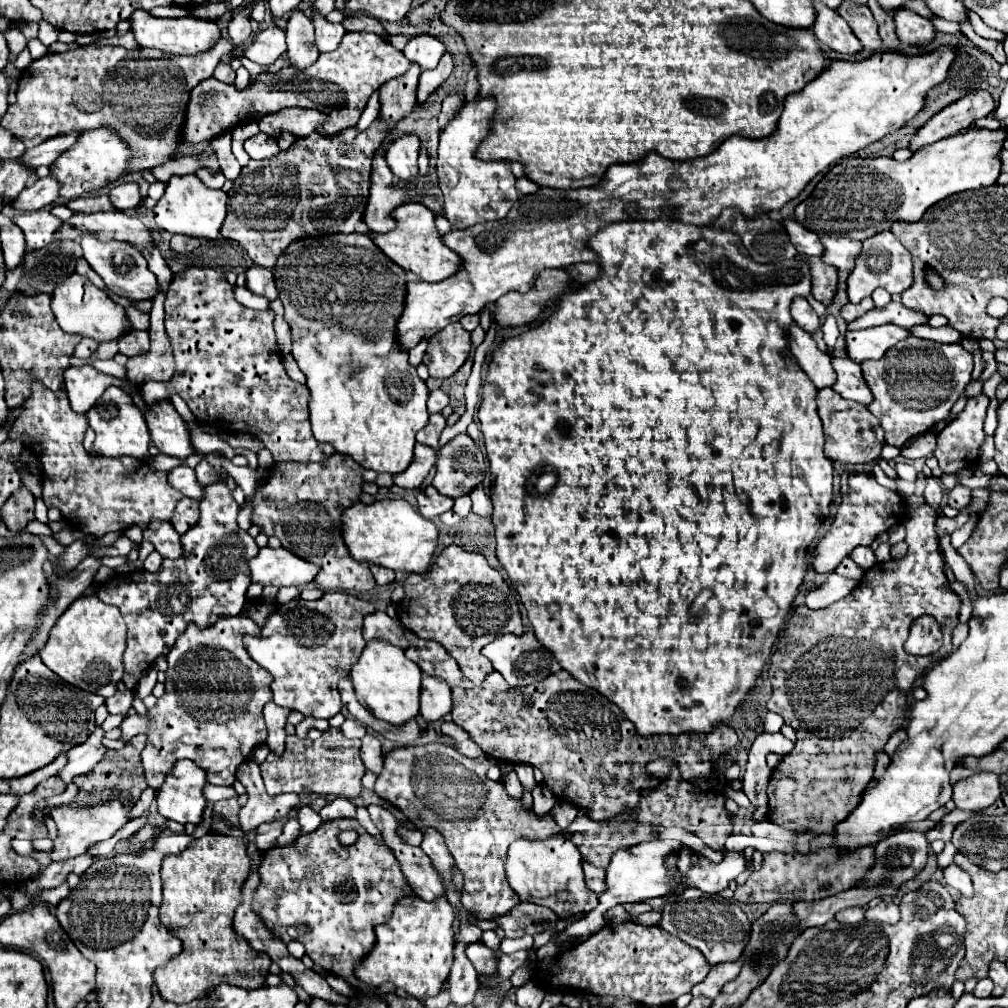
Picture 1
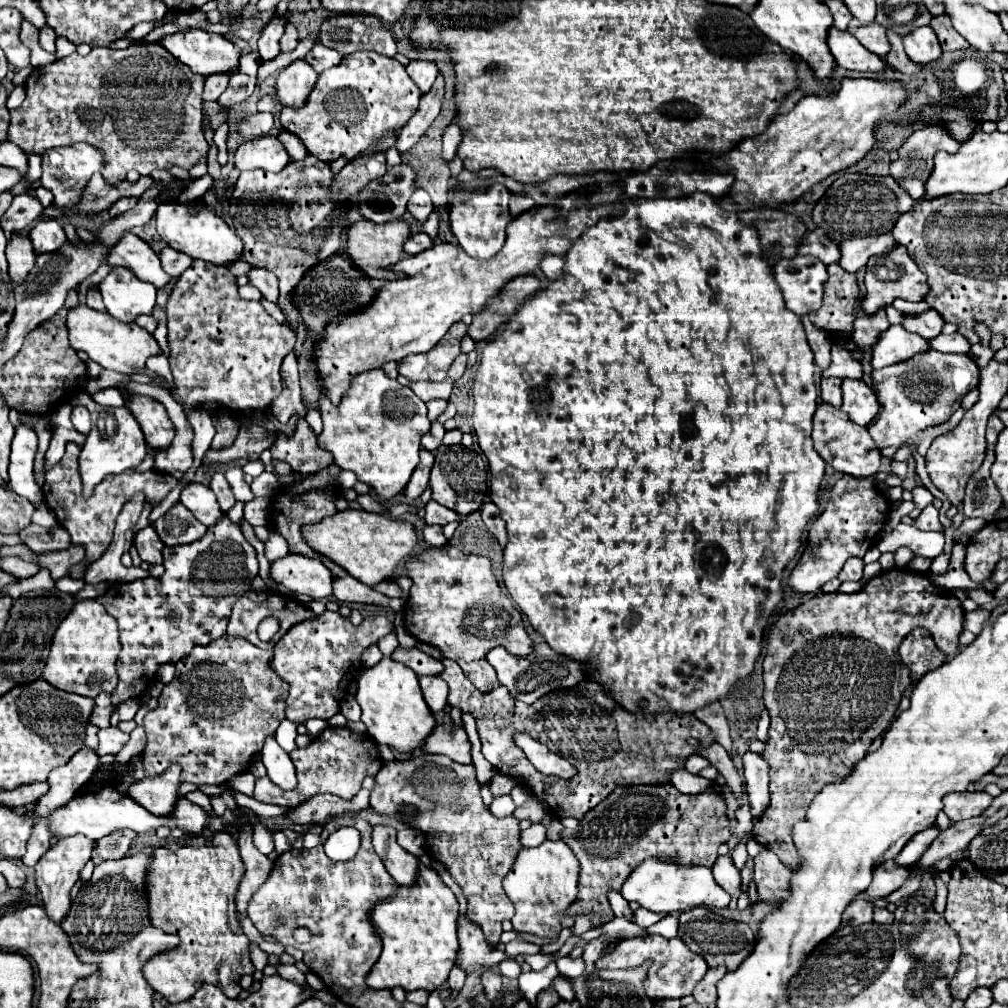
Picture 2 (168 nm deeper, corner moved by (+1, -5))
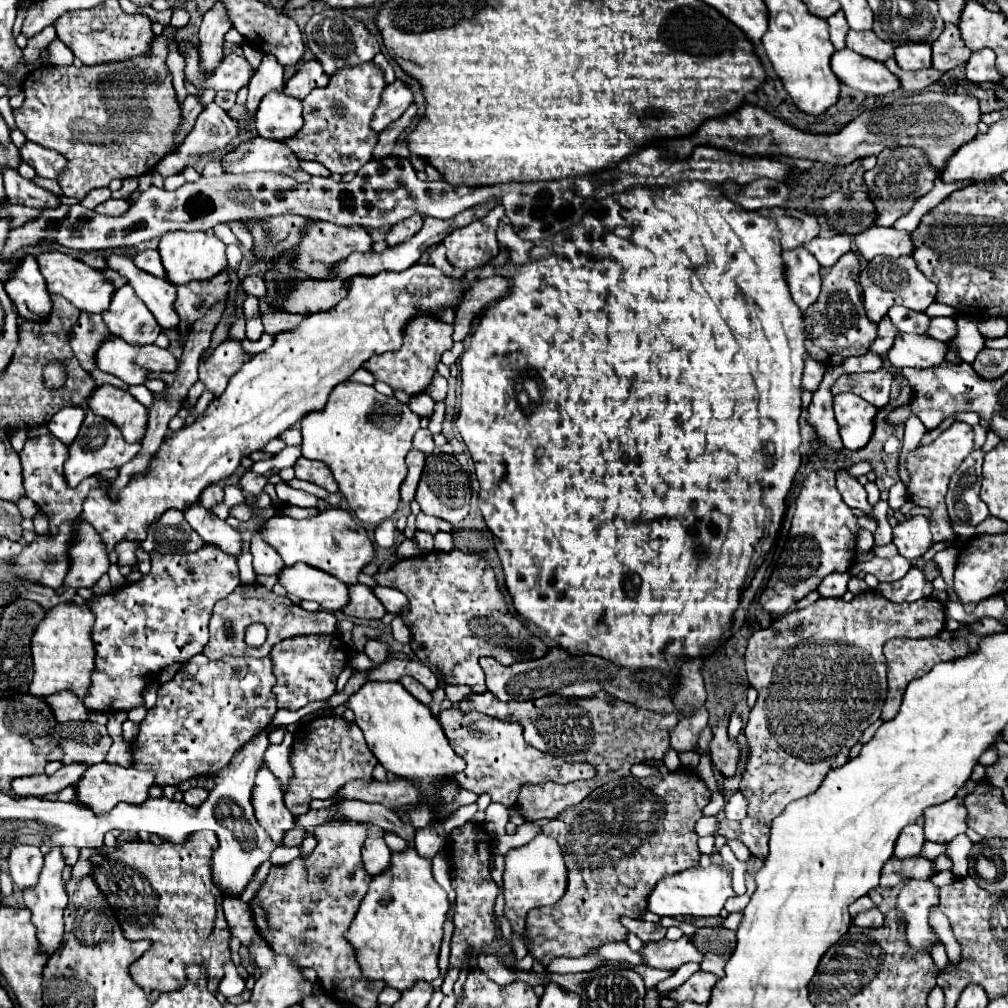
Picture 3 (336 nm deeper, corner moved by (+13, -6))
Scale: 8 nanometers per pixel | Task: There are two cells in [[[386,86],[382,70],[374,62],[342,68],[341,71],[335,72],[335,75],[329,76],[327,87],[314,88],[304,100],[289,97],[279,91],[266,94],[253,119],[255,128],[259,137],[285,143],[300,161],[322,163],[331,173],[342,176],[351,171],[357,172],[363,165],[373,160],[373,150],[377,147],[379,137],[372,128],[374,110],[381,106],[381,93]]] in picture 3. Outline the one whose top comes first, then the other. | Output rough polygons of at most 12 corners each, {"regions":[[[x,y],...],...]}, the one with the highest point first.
{"regions":[[[367,62],[303,100],[283,141],[331,173],[373,160],[374,110],[387,86]],[[271,91],[253,120],[283,142],[302,129],[303,100]]]}

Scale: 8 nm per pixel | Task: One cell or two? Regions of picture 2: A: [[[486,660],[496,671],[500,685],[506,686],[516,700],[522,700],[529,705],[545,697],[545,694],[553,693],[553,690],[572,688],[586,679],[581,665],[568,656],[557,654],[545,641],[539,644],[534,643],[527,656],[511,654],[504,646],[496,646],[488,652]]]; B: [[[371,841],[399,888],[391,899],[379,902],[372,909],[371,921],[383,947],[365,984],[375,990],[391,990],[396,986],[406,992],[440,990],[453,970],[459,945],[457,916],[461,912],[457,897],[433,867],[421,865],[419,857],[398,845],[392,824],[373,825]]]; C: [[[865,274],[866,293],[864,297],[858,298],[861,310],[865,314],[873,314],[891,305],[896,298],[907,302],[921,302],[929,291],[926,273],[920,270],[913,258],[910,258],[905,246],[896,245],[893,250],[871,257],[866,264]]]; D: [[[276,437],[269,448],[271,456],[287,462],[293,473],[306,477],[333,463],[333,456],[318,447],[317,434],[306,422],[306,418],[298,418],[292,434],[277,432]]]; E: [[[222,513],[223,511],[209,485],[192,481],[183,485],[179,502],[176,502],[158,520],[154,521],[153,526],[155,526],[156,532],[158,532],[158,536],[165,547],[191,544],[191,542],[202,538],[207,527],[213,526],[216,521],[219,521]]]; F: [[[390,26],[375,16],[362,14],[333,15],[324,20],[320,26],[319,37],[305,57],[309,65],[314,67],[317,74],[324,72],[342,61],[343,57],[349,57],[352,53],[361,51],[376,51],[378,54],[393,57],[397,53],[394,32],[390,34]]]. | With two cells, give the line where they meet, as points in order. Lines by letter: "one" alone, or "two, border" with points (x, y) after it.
A: one
B: two, border (420, 864), (418, 877), (415, 882), (411, 886), (399, 887)
C: one
D: one
E: two, border (179, 500), (192, 513), (206, 527)
F: two, border (318, 40), (324, 45), (335, 49), (342, 57)

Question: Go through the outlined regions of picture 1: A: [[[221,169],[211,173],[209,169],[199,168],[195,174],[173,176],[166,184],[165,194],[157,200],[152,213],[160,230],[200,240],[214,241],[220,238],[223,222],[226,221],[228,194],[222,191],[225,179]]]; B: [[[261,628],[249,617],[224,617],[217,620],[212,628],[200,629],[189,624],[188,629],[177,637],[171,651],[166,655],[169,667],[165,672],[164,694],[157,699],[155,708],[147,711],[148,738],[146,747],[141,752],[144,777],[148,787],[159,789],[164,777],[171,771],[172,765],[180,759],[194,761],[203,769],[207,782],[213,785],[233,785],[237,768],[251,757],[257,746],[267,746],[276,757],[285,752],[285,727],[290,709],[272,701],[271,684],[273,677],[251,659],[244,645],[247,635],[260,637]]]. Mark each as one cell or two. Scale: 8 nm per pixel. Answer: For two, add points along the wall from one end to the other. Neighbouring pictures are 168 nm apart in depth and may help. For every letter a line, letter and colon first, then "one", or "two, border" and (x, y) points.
A: two, border (194, 174), (209, 187), (220, 189)
B: two, border (271, 701), (263, 707), (263, 720), (267, 729), (266, 745)

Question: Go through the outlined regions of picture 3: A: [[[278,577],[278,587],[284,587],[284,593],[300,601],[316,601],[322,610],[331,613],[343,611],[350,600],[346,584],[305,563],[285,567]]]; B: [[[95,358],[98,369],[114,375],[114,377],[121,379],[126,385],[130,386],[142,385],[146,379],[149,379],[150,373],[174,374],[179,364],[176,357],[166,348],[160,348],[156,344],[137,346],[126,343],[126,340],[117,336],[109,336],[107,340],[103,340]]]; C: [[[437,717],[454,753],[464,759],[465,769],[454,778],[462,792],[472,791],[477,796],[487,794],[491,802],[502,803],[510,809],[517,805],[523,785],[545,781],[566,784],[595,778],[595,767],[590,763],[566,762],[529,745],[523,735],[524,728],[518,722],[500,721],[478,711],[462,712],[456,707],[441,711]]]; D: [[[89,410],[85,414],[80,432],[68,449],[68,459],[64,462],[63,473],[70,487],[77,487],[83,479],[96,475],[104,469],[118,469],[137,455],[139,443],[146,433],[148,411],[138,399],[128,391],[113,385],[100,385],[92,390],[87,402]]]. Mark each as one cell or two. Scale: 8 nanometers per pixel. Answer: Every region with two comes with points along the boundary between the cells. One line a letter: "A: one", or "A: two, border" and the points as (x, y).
A: one
B: one
C: one
D: two, border (89, 410), (107, 418), (127, 442), (138, 442)

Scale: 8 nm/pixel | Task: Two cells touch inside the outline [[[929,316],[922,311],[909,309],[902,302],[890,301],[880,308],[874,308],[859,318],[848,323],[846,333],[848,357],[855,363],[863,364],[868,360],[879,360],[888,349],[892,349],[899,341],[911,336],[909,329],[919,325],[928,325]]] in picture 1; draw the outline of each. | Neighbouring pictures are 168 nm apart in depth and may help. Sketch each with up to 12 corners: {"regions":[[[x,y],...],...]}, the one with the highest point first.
{"regions":[[[890,301],[848,323],[849,330],[895,324],[909,330],[929,316]],[[895,324],[848,330],[846,353],[879,360],[909,330]]]}

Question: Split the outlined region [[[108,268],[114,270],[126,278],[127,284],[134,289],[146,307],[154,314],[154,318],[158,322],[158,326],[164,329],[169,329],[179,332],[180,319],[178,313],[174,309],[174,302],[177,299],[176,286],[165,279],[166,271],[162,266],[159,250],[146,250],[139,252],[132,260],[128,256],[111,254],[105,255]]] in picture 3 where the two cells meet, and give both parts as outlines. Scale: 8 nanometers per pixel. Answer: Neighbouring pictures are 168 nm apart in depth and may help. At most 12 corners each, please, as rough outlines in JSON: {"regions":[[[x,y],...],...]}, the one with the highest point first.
{"regions":[[[159,250],[139,252],[133,260],[141,271],[165,278]],[[108,253],[110,270],[154,314],[179,332],[176,286],[141,271],[128,256]]]}

